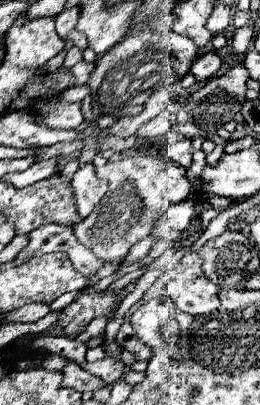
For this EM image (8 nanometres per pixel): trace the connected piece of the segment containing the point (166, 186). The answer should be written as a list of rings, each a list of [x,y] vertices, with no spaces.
[[[123,156],[117,162],[107,162],[107,166],[97,168],[97,176],[107,178],[109,196],[73,228],[73,234],[99,260],[123,262],[131,246],[151,232],[155,220],[161,218],[169,206],[183,202],[191,190],[185,168],[157,156]]]

